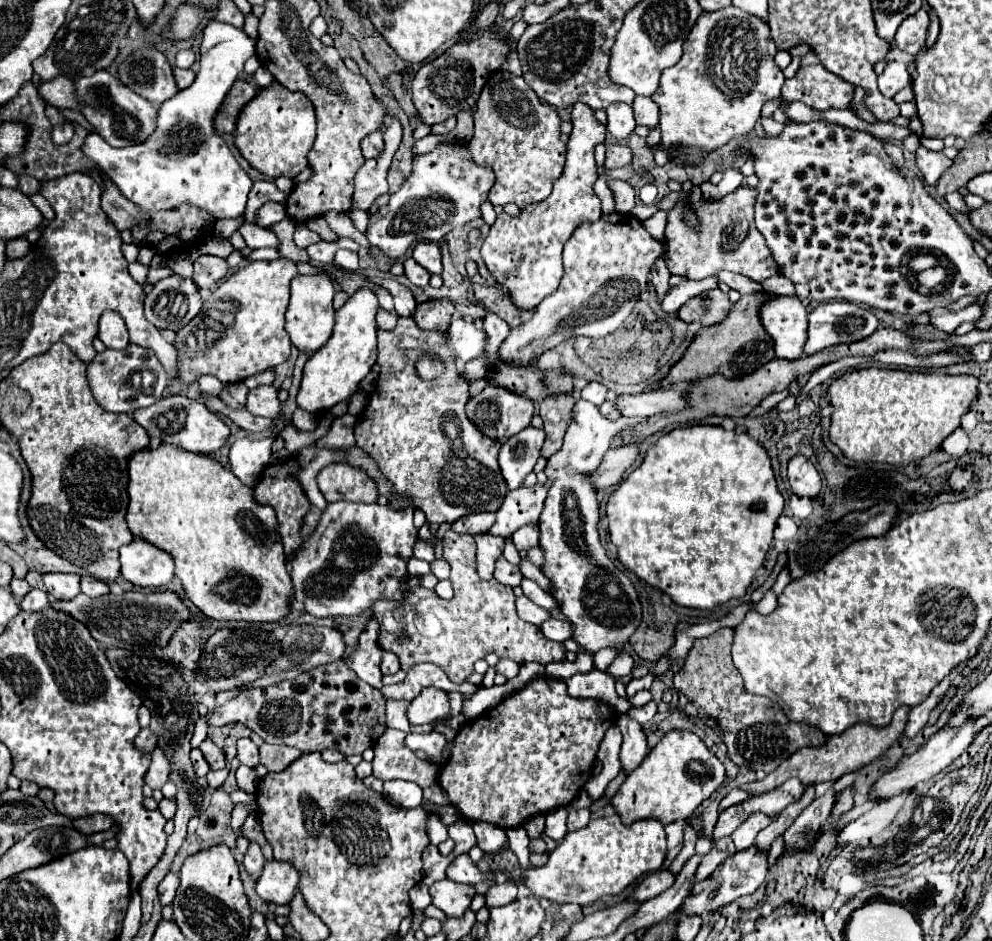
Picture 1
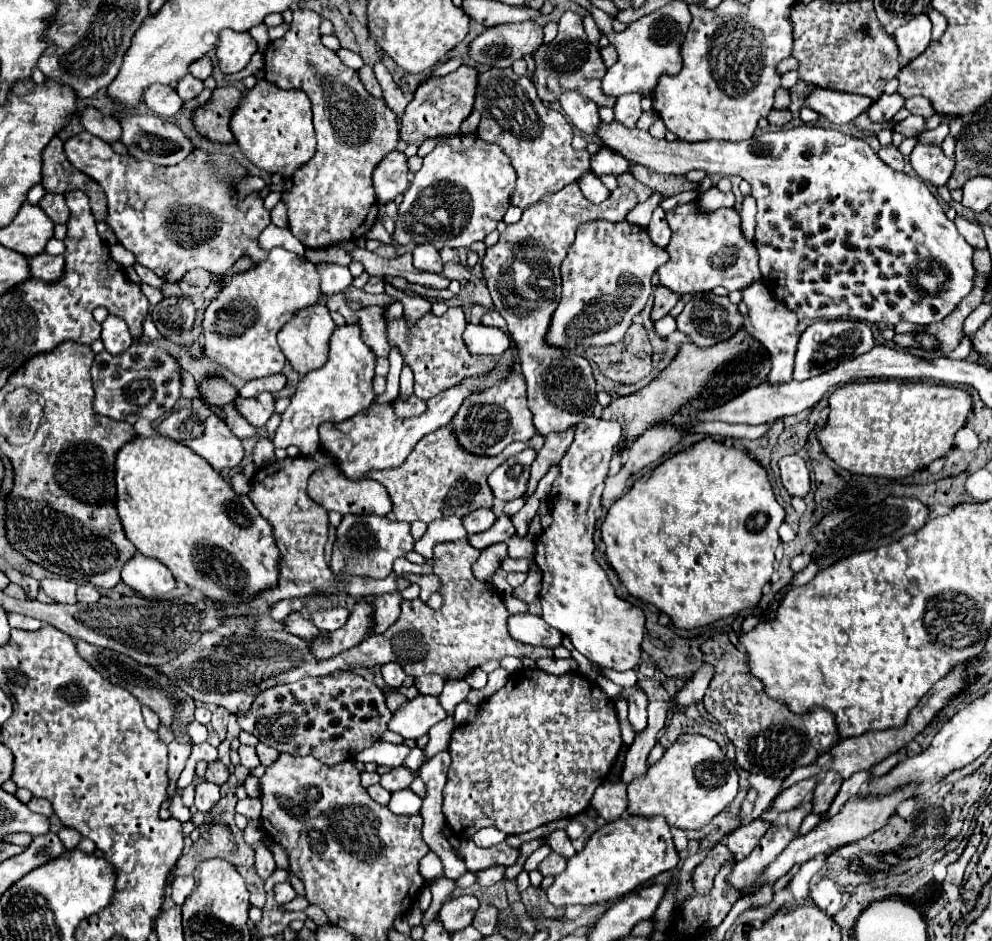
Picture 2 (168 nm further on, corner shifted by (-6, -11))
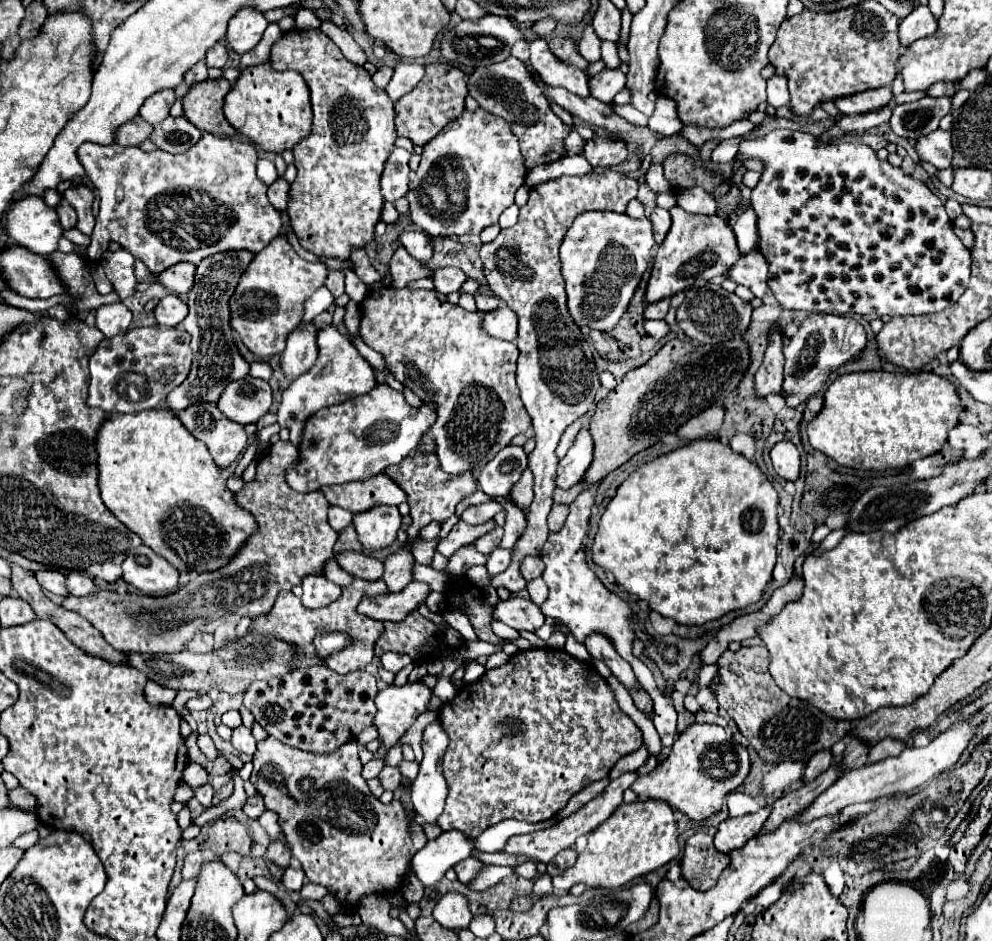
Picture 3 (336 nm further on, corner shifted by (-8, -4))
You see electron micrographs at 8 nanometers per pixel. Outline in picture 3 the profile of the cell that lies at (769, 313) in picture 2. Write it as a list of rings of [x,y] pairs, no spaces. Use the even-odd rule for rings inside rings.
[[[774,331],[770,335],[770,345],[766,349],[764,361],[754,377],[756,397],[780,393],[782,389],[782,347],[784,347],[784,335],[780,331]]]

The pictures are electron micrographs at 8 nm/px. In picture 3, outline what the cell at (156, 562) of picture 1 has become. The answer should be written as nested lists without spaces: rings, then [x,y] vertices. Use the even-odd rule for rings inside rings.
[[[136,547],[122,563],[124,581],[136,587],[142,595],[162,597],[178,589],[178,569],[150,547]]]

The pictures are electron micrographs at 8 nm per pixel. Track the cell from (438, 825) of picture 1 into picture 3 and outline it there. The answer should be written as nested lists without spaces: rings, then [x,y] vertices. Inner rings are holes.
[[[446,831],[436,839],[428,839],[428,843],[412,857],[412,867],[418,873],[418,879],[430,887],[436,885],[450,867],[470,857],[472,851],[474,841],[462,837],[458,831]]]

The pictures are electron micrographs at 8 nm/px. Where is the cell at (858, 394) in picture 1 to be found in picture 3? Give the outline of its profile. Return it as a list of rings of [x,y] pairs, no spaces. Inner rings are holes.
[[[844,373],[826,389],[820,413],[806,425],[808,443],[836,463],[852,469],[886,471],[908,467],[916,459],[924,459],[940,451],[948,439],[948,431],[958,423],[960,411],[962,405],[954,383],[932,373]]]

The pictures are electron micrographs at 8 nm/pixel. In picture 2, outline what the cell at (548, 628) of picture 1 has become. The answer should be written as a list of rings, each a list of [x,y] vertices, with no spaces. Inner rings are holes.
[[[514,614],[508,618],[508,632],[526,644],[544,646],[544,648],[558,648],[562,646],[564,634],[550,624],[546,624],[540,616],[534,614]]]

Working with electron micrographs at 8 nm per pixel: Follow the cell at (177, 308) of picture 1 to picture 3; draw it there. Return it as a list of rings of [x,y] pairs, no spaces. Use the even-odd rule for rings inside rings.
[[[166,295],[164,299],[158,301],[154,309],[154,319],[162,327],[176,327],[184,321],[186,315],[188,315],[188,307],[178,295]]]

